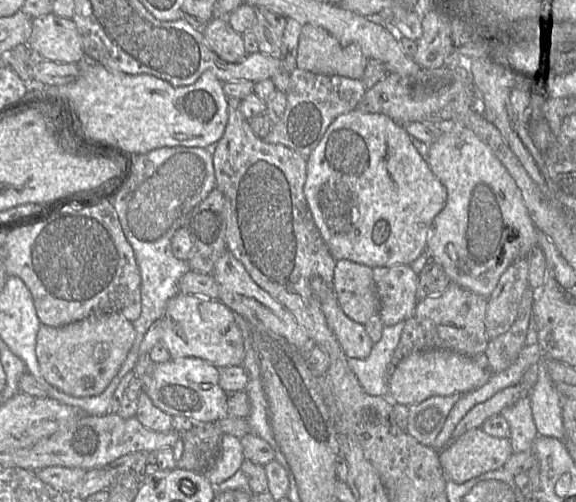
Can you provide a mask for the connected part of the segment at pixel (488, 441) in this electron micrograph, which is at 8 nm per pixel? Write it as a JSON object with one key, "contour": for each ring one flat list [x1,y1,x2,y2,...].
{"contour":[[476,428,450,442,439,451,439,458,447,479,463,484,482,474,503,468,512,453,508,438,493,437,484,433,480,428]]}

